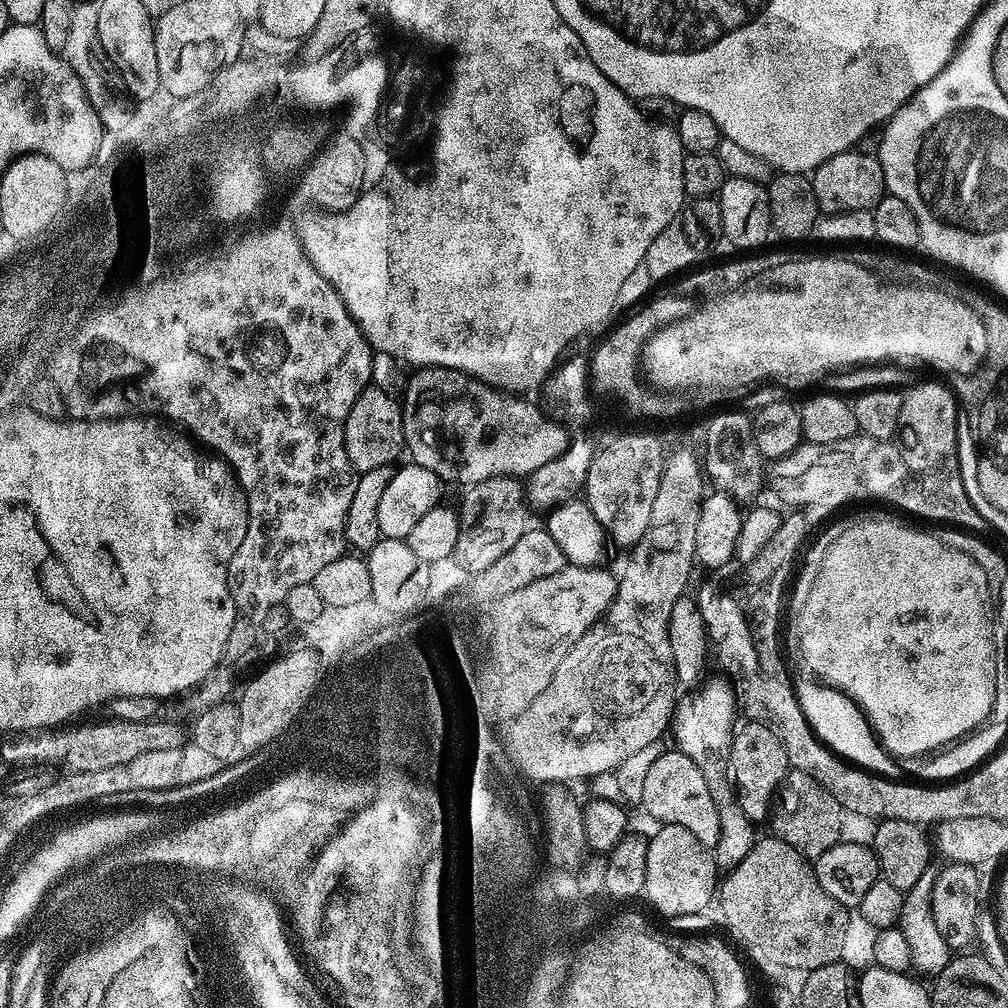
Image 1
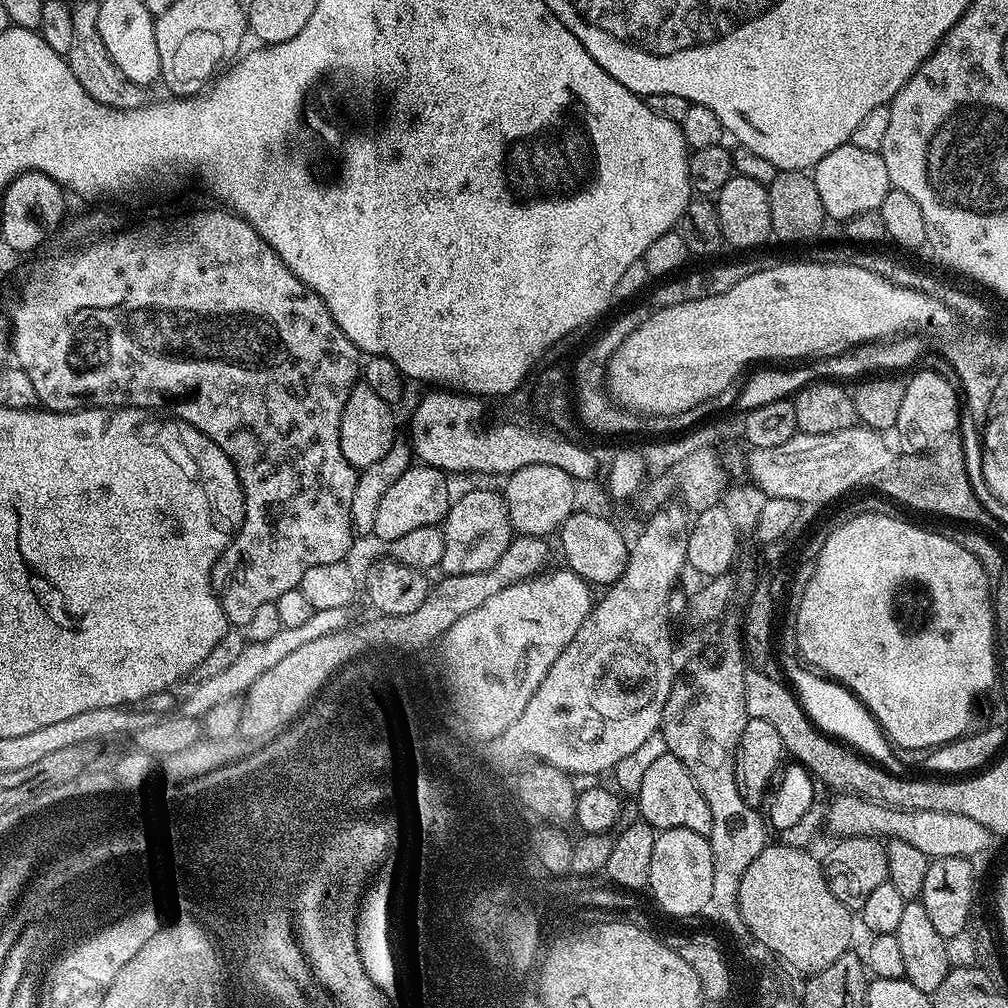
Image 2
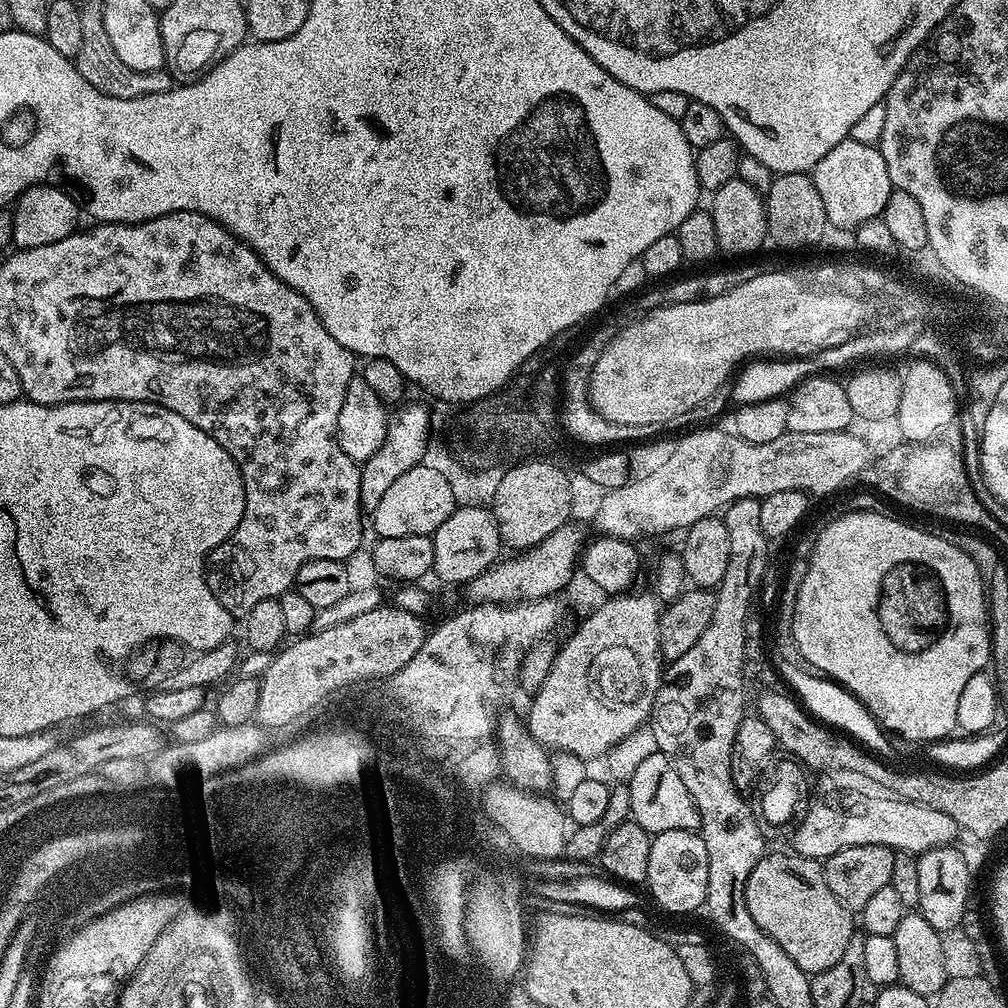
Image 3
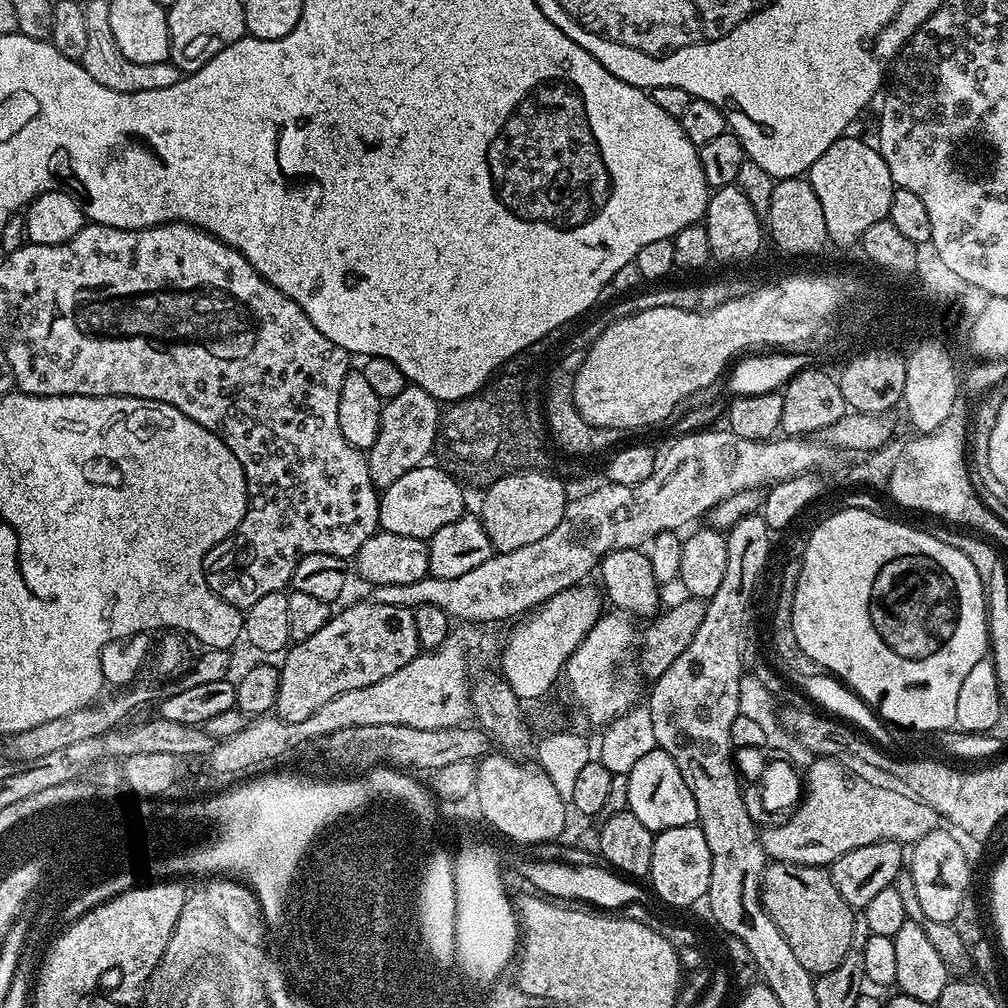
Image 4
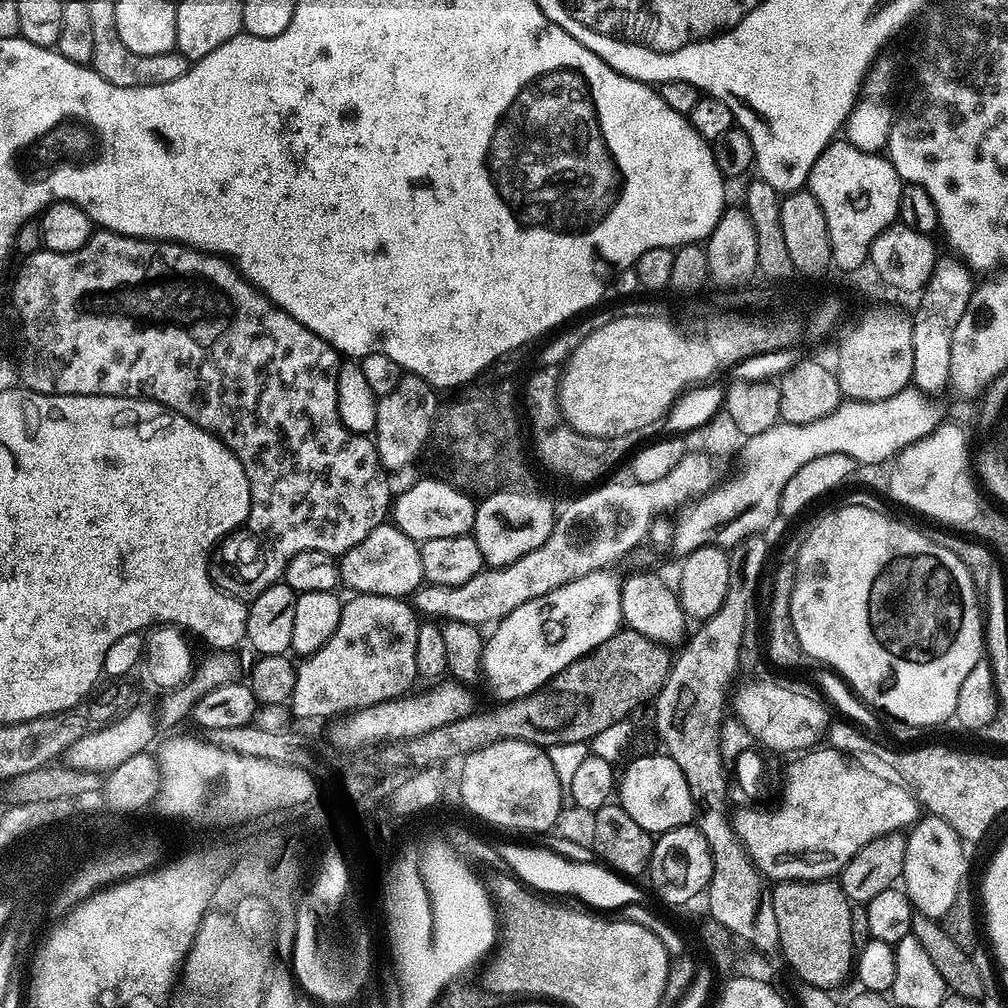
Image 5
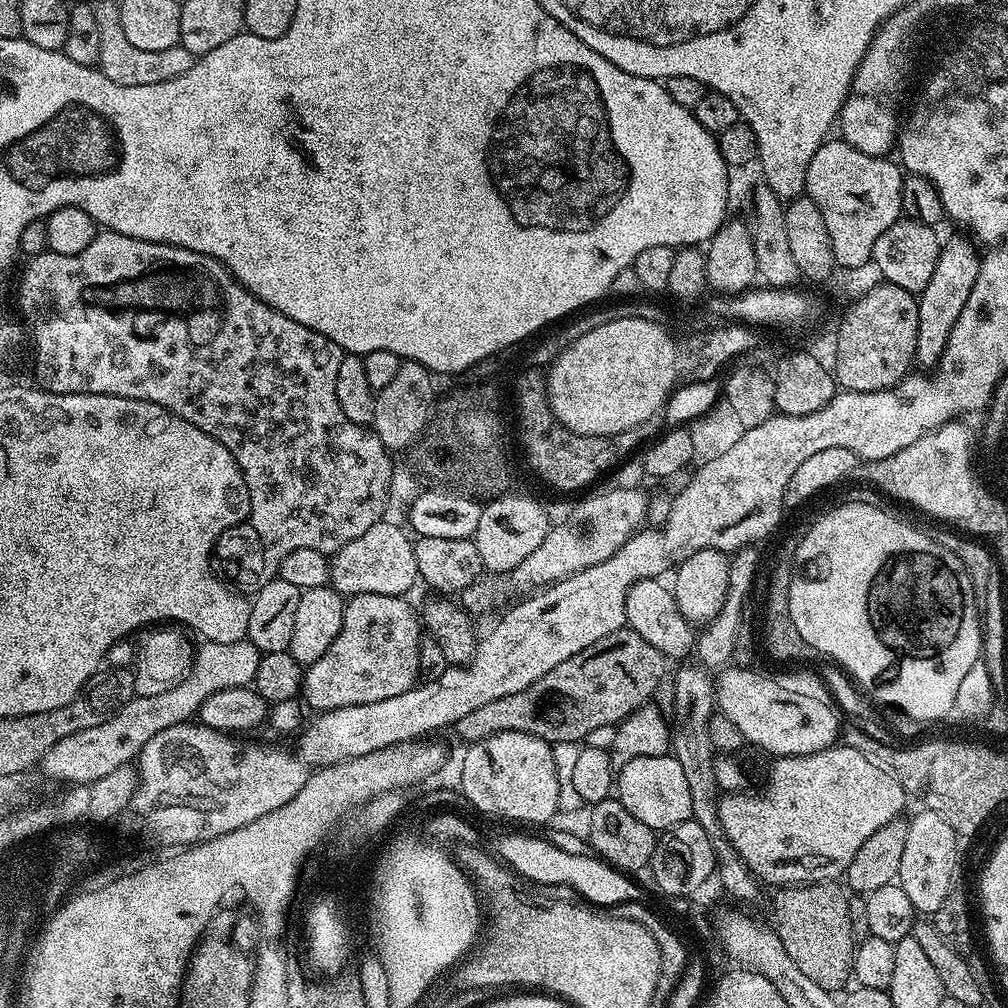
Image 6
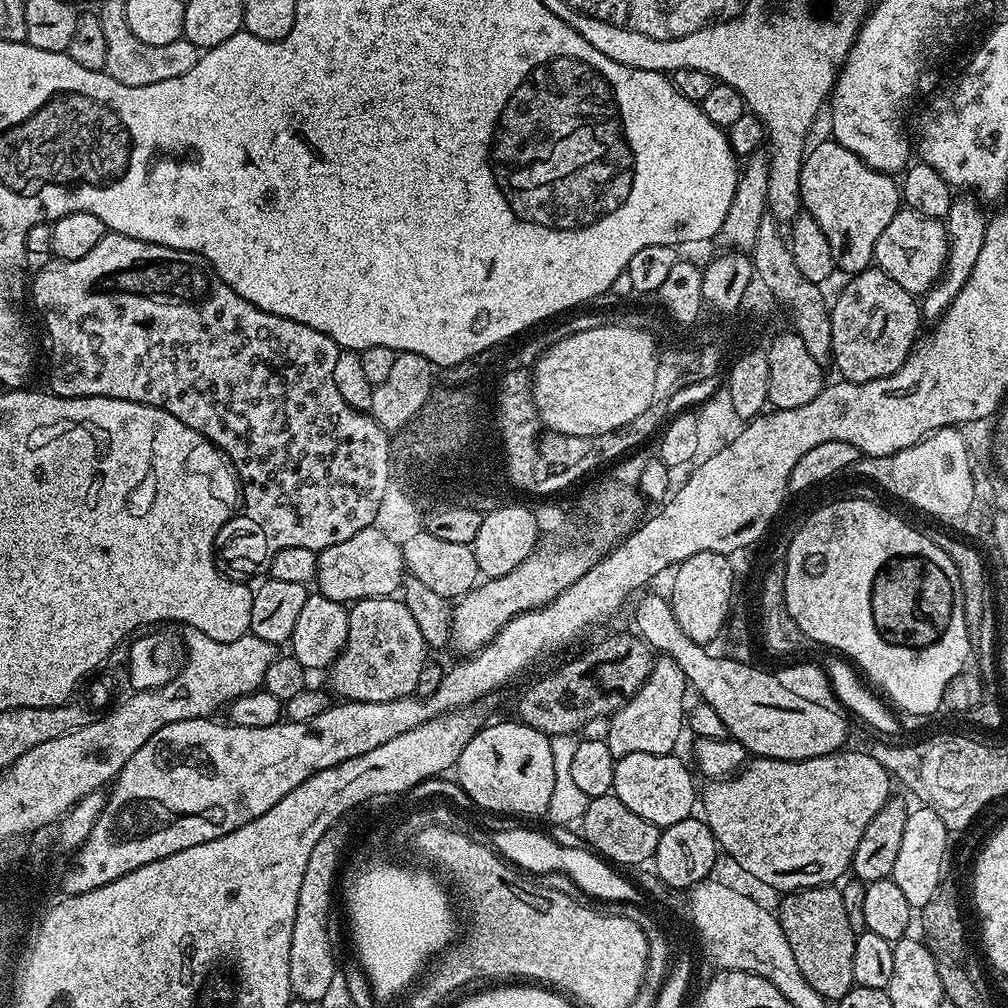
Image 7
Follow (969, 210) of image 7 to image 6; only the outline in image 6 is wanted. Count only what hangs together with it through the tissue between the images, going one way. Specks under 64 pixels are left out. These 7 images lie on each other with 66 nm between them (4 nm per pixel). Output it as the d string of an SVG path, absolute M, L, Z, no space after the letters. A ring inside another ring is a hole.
M967 235L952 236L945 239L940 246L938 262L934 262L934 274L930 274L930 282L920 293L916 305L918 306L918 338L916 339L915 363L924 370L935 369L940 363L940 356L962 312L966 306L966 298L970 298L970 290L974 290L974 282L978 278L981 259L976 256L977 245Z

